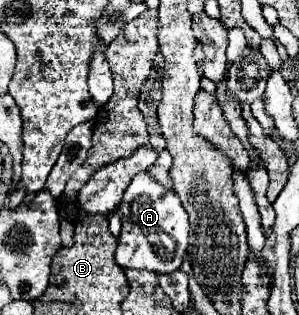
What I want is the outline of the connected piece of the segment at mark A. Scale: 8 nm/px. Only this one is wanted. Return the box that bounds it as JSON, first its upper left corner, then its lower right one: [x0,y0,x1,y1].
[116,173,188,271]

